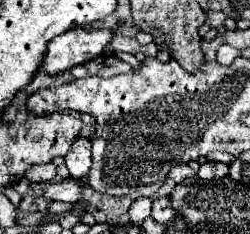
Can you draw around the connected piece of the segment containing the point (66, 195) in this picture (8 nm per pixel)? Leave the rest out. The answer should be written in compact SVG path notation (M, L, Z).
M68 178L60 184L48 184L42 190L42 196L48 202L56 202L56 200L58 202L78 202L80 194L82 194L82 186L72 178Z

